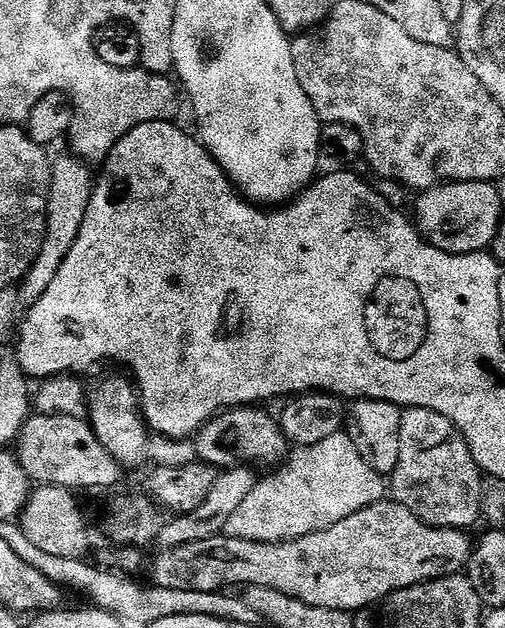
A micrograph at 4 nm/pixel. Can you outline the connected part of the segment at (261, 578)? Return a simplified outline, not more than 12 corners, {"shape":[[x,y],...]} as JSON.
{"shape":[[393,500],[295,542],[163,549],[149,581],[362,612],[463,573],[465,529]]}

